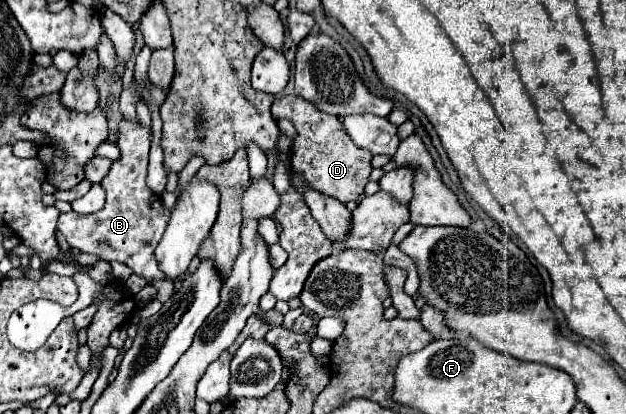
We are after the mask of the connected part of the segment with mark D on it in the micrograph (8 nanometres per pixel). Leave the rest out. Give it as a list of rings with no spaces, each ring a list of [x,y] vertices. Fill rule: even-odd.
[[[295,94],[283,96],[271,104],[271,114],[275,120],[287,118],[297,128],[297,138],[293,140],[293,150],[289,156],[289,162],[293,168],[297,168],[307,184],[323,194],[329,194],[343,204],[349,200],[357,200],[363,194],[363,188],[371,174],[371,154],[367,150],[361,150],[353,144],[349,134],[343,128],[343,122],[337,116],[325,114],[317,110],[309,100],[299,98]]]

